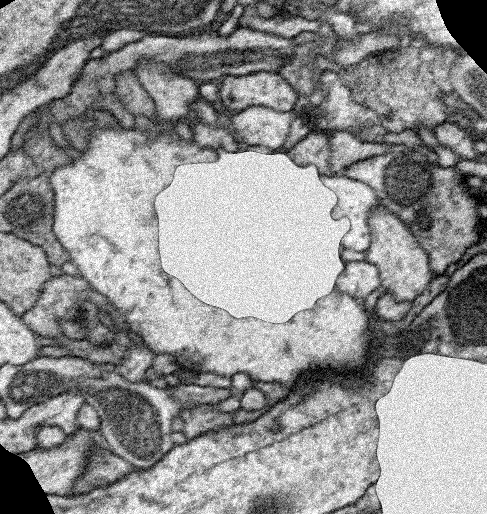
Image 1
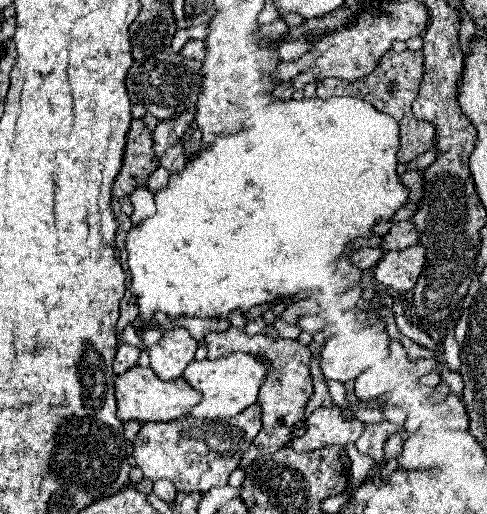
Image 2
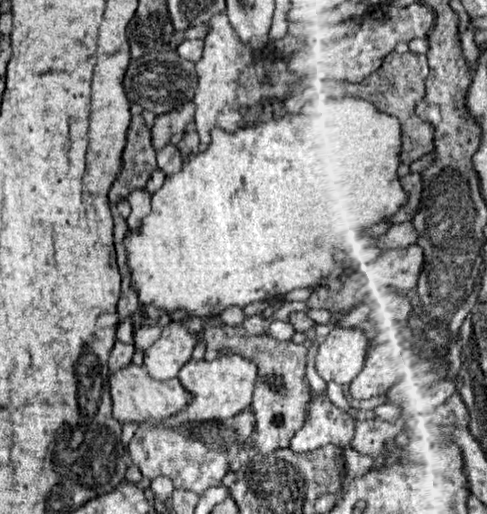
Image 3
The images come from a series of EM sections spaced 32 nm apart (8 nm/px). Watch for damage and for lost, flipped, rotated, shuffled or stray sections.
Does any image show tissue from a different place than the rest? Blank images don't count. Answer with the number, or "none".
none

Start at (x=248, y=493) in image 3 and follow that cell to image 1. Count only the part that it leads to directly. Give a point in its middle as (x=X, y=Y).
(x=405, y=87)

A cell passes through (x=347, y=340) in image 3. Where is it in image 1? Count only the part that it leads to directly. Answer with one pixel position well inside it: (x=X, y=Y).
(x=258, y=124)

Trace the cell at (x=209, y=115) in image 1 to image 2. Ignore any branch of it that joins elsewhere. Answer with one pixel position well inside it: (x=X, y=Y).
(x=348, y=300)

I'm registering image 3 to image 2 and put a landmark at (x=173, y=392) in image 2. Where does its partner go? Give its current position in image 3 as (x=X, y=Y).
(x=170, y=392)

